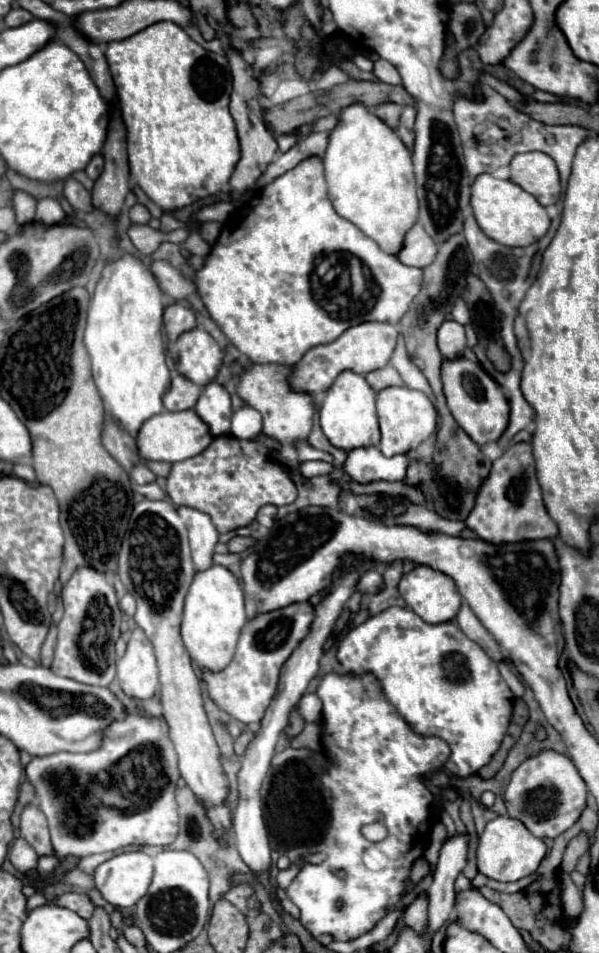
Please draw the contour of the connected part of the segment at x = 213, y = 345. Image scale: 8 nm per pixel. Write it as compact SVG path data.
M204 329L192 331L192 337L196 337L194 345L190 349L180 351L176 369L192 383L208 385L210 381L214 381L222 363L222 349Z

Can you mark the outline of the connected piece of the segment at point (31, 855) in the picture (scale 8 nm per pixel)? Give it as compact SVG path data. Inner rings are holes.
M18 837L10 851L8 851L8 859L12 861L12 865L20 871L20 873L26 873L26 871L32 871L36 869L36 863L38 863L38 853L22 839Z

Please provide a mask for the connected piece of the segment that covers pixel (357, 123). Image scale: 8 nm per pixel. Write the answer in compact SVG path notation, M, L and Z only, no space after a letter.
M352 103L338 111L338 125L330 131L324 155L328 197L336 213L374 239L382 251L396 255L404 233L416 223L418 197L412 171L412 153L392 127L368 111L364 103Z

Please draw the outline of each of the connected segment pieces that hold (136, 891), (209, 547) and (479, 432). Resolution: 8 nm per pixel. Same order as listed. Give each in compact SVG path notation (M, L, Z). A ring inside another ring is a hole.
M144 851L114 855L94 871L96 889L114 907L128 911L146 895L154 871L154 859Z
M180 507L178 513L184 519L190 533L190 549L196 569L198 571L208 569L212 565L214 545L218 541L218 529L214 527L214 523L210 523L210 515L202 511L194 511L192 507Z
M466 357L444 359L442 383L444 383L444 395L446 395L448 409L452 411L452 417L470 435L470 439L474 439L476 445L496 441L504 433L508 425L508 413L510 413L508 401L500 385L478 363Z

